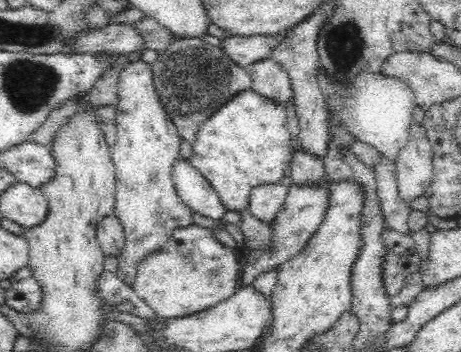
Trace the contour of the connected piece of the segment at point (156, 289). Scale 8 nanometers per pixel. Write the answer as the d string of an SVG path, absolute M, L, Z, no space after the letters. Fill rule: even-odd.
M194 223L182 229L175 229L164 249L148 253L144 258L137 269L132 288L156 315L166 320L210 309L220 301L228 299L230 295L234 295L240 286L241 266L234 250L218 241L212 229Z

